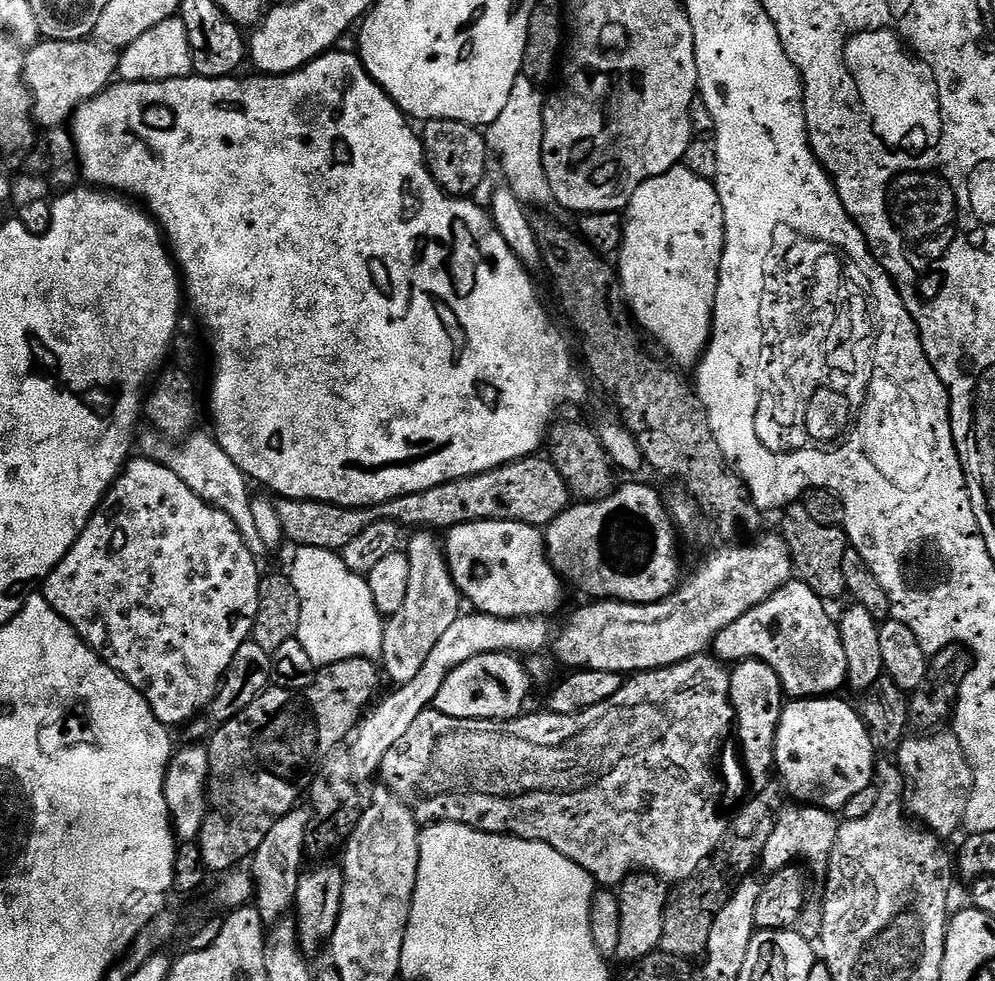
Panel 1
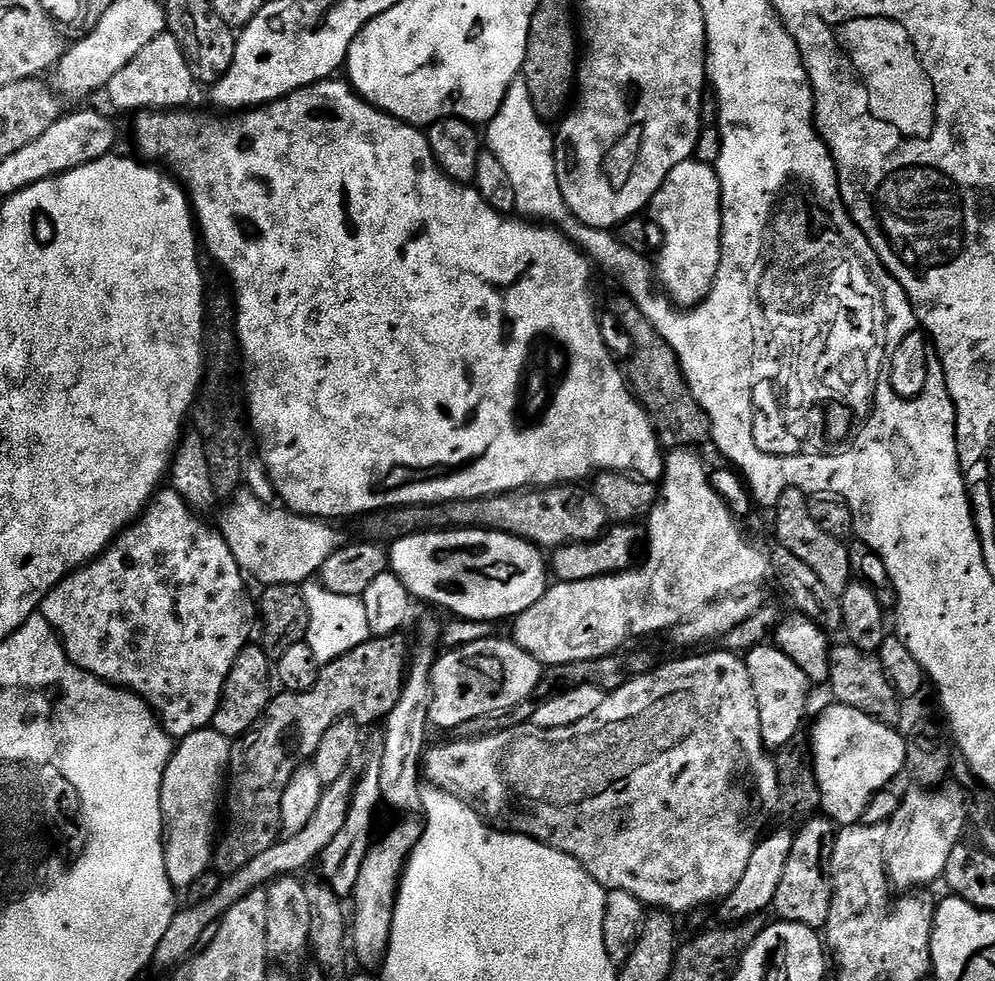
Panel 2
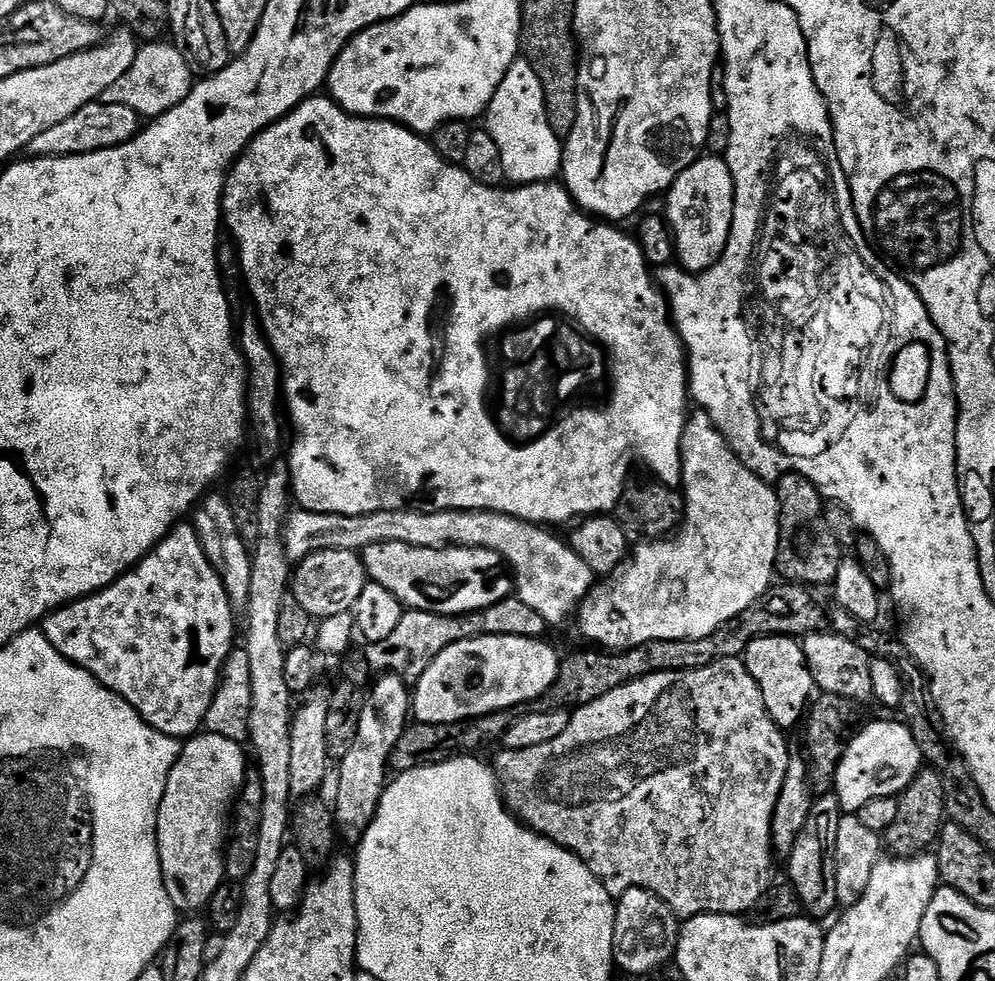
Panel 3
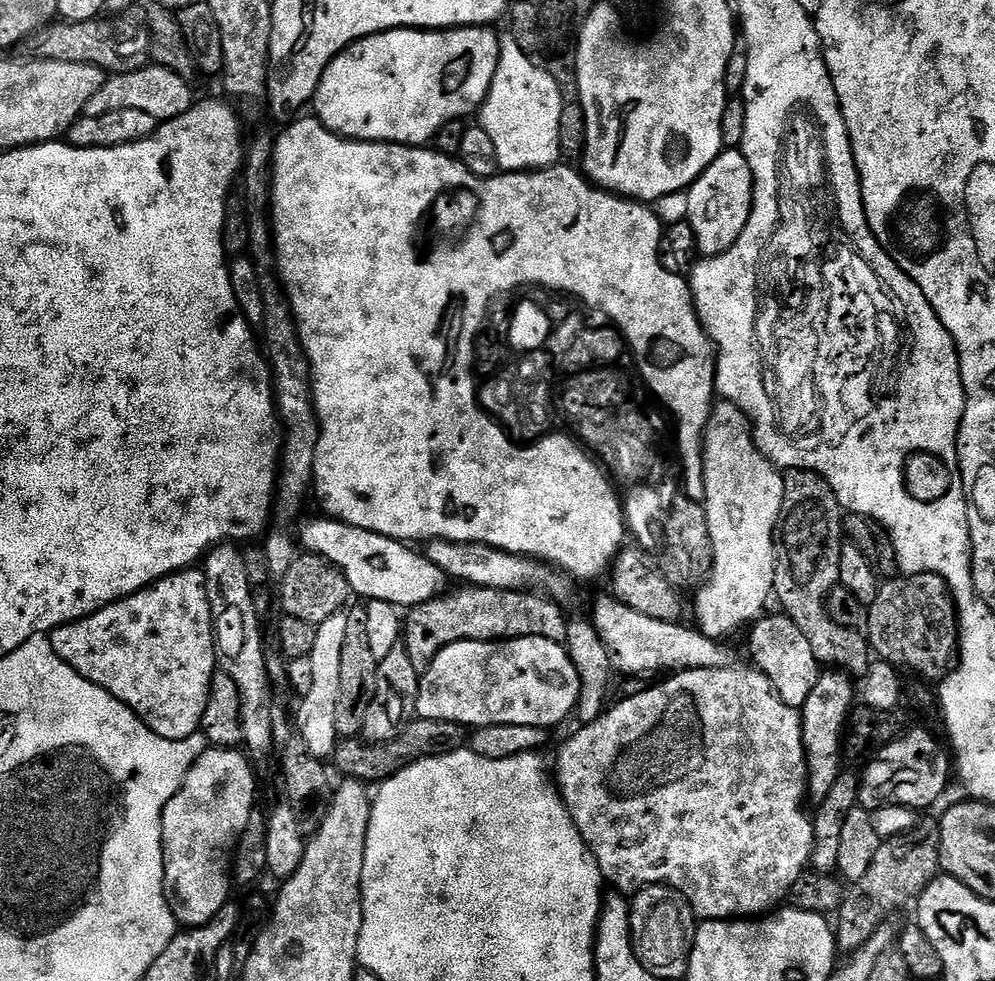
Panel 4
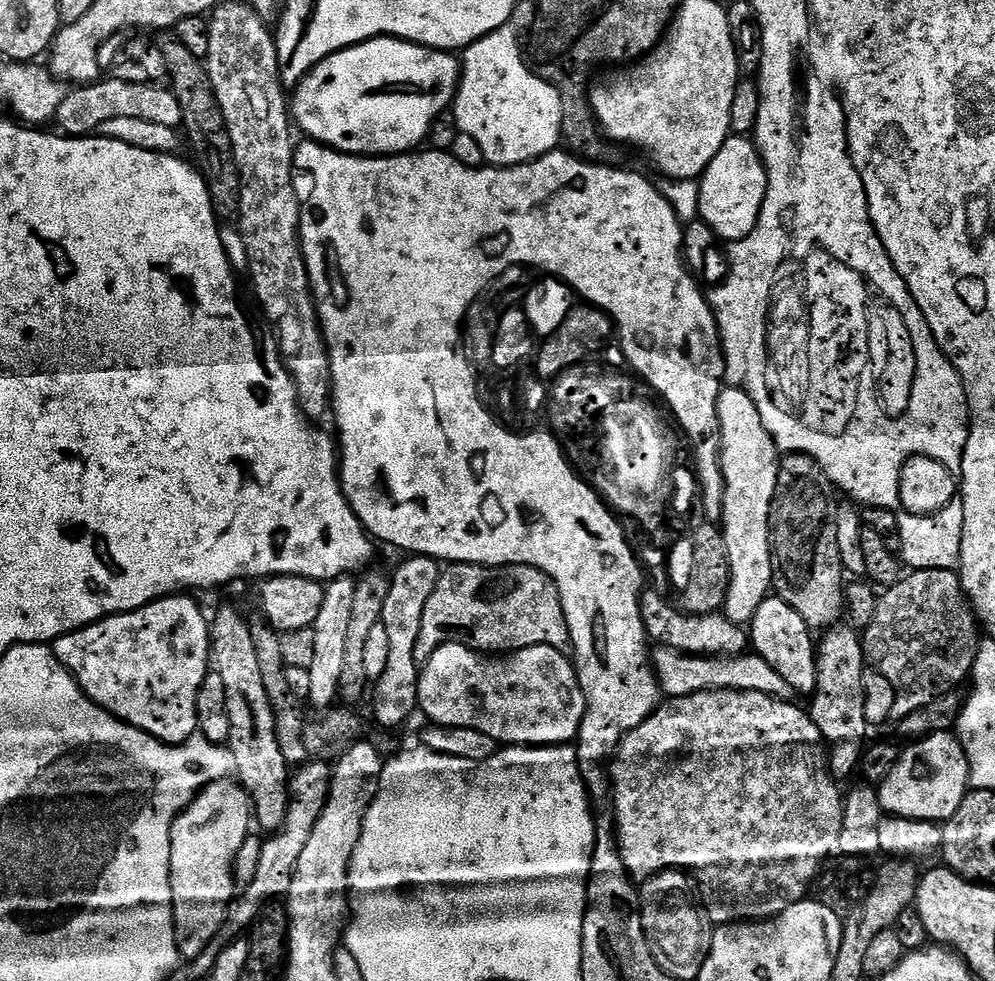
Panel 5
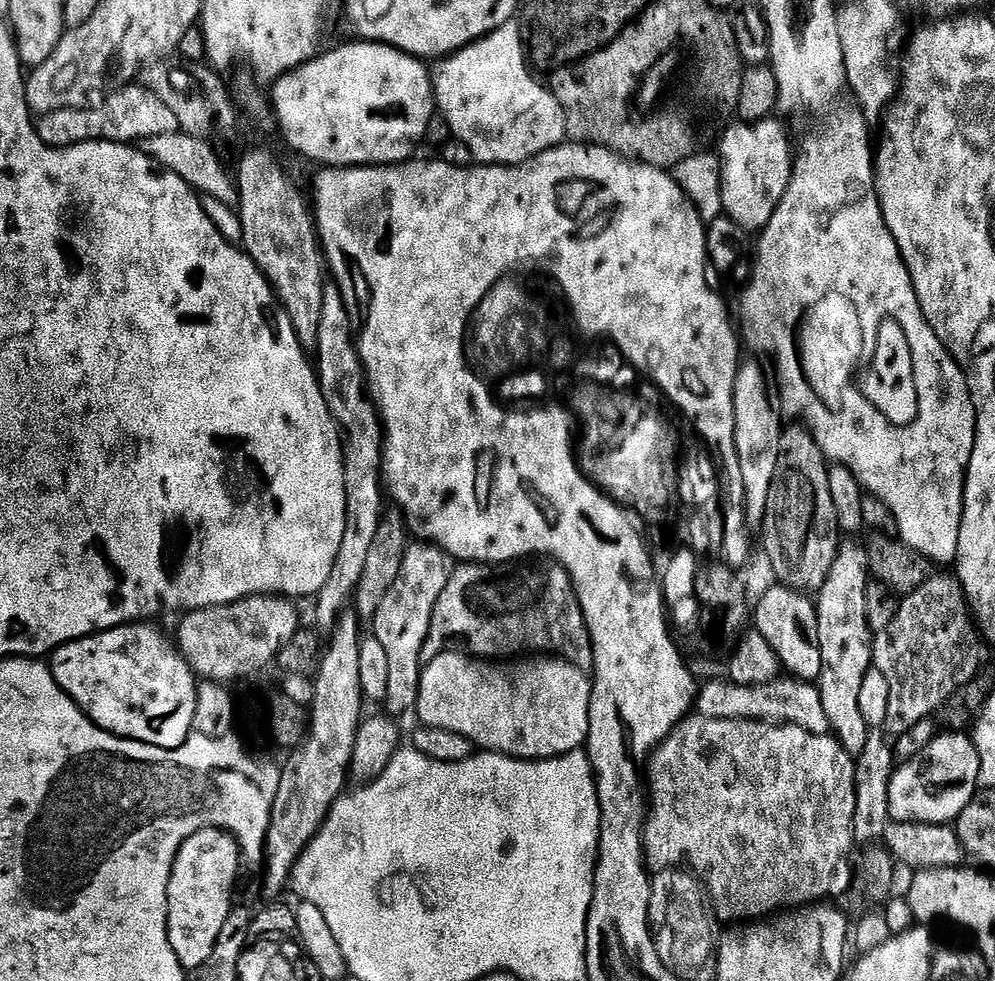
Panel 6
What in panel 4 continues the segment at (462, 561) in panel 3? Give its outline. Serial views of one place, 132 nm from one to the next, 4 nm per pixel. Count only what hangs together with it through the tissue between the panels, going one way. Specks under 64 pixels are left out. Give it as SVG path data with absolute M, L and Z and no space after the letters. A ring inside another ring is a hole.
M323 518L312 520L298 535L298 544L305 553L329 560L346 578L349 589L365 601L390 602L401 610L411 610L417 604L433 600L445 591L446 577L438 566L428 560L427 555L415 556L407 543L392 540L370 530L343 524L340 520Z

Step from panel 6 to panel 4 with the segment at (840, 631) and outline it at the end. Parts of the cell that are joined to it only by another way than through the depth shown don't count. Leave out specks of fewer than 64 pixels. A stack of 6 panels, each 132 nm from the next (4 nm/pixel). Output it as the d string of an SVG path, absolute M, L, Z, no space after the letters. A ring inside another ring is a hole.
M839 670L821 671L818 683L810 698L806 698L804 707L799 709L802 726L802 742L804 743L804 765L808 767L806 777L806 796L813 805L818 806L830 794L834 782L838 782L842 771L842 745L846 740L848 717L854 711L858 700L858 692L854 687L853 677Z

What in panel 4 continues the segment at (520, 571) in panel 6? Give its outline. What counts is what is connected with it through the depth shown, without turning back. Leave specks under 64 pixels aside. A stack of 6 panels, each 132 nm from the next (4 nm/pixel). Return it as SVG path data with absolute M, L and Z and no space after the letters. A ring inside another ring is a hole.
M456 586L456 589L445 591L443 594L436 596L433 600L427 600L424 604L417 604L415 608L407 613L406 619L402 624L402 647L406 650L406 654L410 654L410 662L414 662L414 670L418 673L423 672L432 665L434 658L446 646L450 646L454 642L462 642L463 640L517 640L518 638L546 638L555 644L564 644L568 639L569 617L564 617L564 612L557 601L549 598L547 595L541 594L535 590L525 590L523 592L515 592L514 590L502 590L501 588L477 588L475 586Z

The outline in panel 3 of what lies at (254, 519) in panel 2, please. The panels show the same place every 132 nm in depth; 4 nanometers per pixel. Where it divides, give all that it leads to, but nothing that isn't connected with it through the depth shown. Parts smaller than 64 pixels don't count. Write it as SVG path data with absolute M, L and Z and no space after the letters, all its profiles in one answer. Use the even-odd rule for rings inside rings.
M419 507L399 508L398 510L378 510L374 514L322 514L321 512L289 511L288 520L284 524L284 545L289 561L299 562L310 554L318 554L322 550L350 550L363 553L365 548L378 546L386 542L402 542L406 546L425 548L426 550L442 550L443 548L485 548L496 552L504 559L505 565L514 577L514 592L526 606L530 606L537 614L542 614L545 625L564 624L568 615L575 613L584 599L594 587L594 574L578 554L574 554L571 543L559 540L555 531L528 520L518 520L501 512L459 512L458 510L442 510L434 512L421 510Z

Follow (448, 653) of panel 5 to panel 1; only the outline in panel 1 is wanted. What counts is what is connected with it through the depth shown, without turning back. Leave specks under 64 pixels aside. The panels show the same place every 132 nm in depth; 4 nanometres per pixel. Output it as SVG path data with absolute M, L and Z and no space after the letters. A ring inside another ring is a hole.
M491 652L470 658L470 662L462 662L462 666L458 666L446 678L442 690L438 690L434 707L442 714L450 714L450 718L515 720L525 711L524 703L533 684L529 669L525 665L523 668L516 660L519 659L512 654Z

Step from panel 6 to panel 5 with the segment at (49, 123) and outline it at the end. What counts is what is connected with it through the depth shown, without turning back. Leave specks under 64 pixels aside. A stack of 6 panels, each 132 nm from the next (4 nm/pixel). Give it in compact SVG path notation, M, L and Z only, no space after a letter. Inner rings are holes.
M101 78L91 84L73 87L65 95L62 106L56 112L55 123L60 124L59 131L63 135L69 138L79 138L93 135L112 118L142 118L145 122L158 122L161 126L170 126L174 129L179 129L184 122L180 99L177 98L171 87L160 84L135 84L126 79L110 78L107 80L107 78Z

